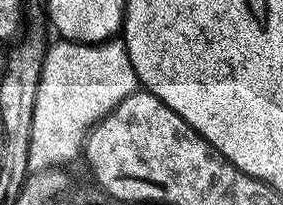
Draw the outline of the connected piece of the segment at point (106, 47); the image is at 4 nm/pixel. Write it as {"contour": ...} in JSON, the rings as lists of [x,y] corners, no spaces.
{"contour":[[[62,40],[59,43],[59,46],[51,45],[46,56],[36,100],[34,130],[50,130],[48,134],[40,136],[54,140],[54,154],[58,155],[58,164],[62,164],[77,150],[79,153],[83,149],[84,136],[89,135],[99,122],[103,122],[112,111],[120,108],[124,100],[139,93],[140,83],[136,76],[136,68],[132,68],[132,60],[126,51],[125,41],[111,40],[97,44],[83,44]]]}

